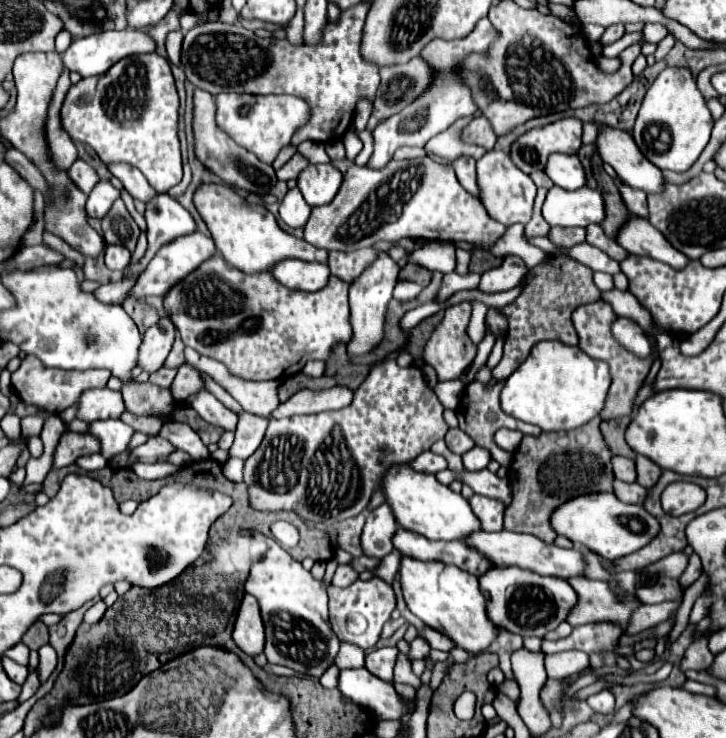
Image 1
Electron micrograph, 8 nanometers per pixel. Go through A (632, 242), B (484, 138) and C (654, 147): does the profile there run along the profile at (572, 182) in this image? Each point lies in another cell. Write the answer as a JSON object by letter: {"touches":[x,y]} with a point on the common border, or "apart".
{"A":"apart","B":"apart","C":"apart"}

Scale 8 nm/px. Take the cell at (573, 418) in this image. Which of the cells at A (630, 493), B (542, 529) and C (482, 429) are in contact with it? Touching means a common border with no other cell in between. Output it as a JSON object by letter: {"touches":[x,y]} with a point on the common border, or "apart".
{"A":"apart","B":{"touches":[570,429]},"C":{"touches":[511,415]}}

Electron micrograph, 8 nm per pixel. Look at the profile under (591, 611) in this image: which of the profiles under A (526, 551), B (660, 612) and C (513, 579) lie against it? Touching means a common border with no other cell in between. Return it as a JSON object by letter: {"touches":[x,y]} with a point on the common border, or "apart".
{"A":{"touches":[574,576]},"B":{"touches":[631,615]},"C":{"touches":[576,597]}}

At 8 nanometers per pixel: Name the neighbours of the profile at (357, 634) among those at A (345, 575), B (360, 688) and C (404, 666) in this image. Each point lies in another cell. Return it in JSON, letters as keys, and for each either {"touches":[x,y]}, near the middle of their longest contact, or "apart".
{"A":{"touches":[344,587]},"B":"apart","C":"apart"}

